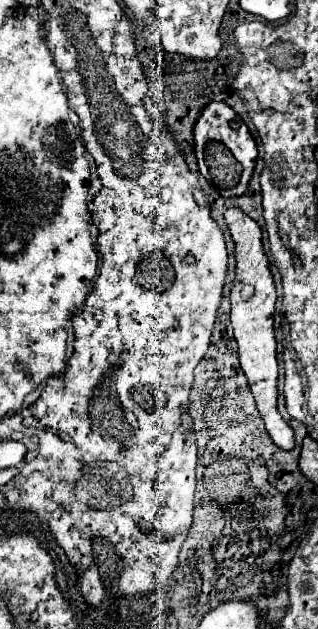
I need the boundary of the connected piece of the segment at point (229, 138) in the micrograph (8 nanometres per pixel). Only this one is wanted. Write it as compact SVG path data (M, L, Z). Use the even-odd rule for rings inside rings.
M208 102L208 104L202 108L202 112L200 112L200 116L198 116L196 124L194 124L194 152L196 152L198 168L200 168L202 176L208 180L208 184L212 184L212 186L220 192L220 196L230 198L230 196L240 196L240 194L246 192L248 180L250 180L252 170L254 170L254 164L252 164L252 162L256 160L258 150L256 150L256 142L254 142L254 138L252 138L252 134L250 134L250 130L248 130L248 126L242 122L242 118L240 118L226 102ZM204 140L222 140L222 144L224 144L228 150L232 150L232 154L236 156L236 162L240 164L242 172L240 172L238 182L236 182L232 188L220 188L220 186L212 180L212 176L208 176L208 168L206 168L206 164L204 164L204 150L202 150L202 148L204 148Z

